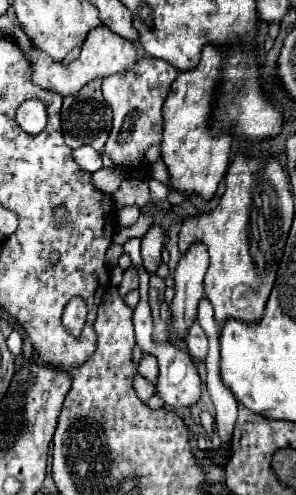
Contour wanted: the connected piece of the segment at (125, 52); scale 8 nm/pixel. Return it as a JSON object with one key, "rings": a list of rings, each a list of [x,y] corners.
{"rings":[[[103,25],[101,27],[95,27],[89,31],[85,43],[83,43],[83,49],[81,49],[81,55],[69,63],[69,65],[63,65],[59,61],[53,61],[47,53],[39,51],[39,49],[33,49],[31,53],[25,53],[23,55],[27,57],[27,63],[31,67],[31,77],[33,77],[33,83],[37,83],[39,87],[43,89],[49,89],[49,91],[55,91],[59,95],[75,95],[85,83],[97,79],[97,77],[109,77],[117,71],[125,71],[129,69],[135,61],[137,61],[137,53],[135,53],[135,47],[133,43],[129,43],[127,39],[121,39],[117,33],[105,29]]]}

